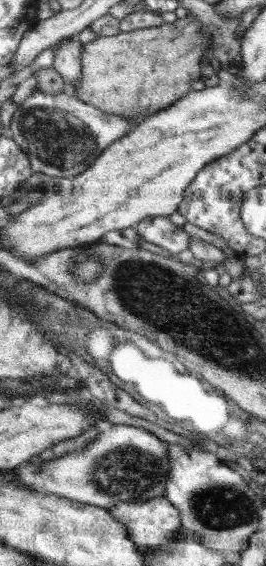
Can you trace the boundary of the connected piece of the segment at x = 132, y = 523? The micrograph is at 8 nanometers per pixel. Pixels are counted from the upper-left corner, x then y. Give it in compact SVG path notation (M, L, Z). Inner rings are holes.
M164 495L152 500L117 502L108 512L127 526L130 537L140 548L153 550L164 546L182 528L179 510Z

